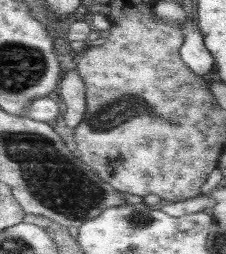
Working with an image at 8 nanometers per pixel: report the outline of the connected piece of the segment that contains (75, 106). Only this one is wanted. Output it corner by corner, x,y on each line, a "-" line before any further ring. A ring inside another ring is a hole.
76,69
66,71
58,84
60,102
66,106
62,122
69,128
76,127
86,113
86,86

